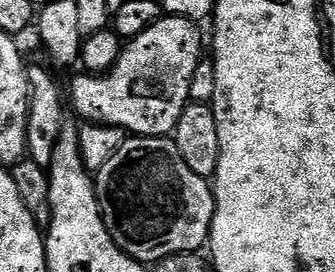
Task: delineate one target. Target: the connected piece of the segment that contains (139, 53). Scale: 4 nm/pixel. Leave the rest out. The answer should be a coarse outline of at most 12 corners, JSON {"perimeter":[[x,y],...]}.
{"perimeter":[[162,17],[67,87],[90,123],[177,127],[201,35]]}

